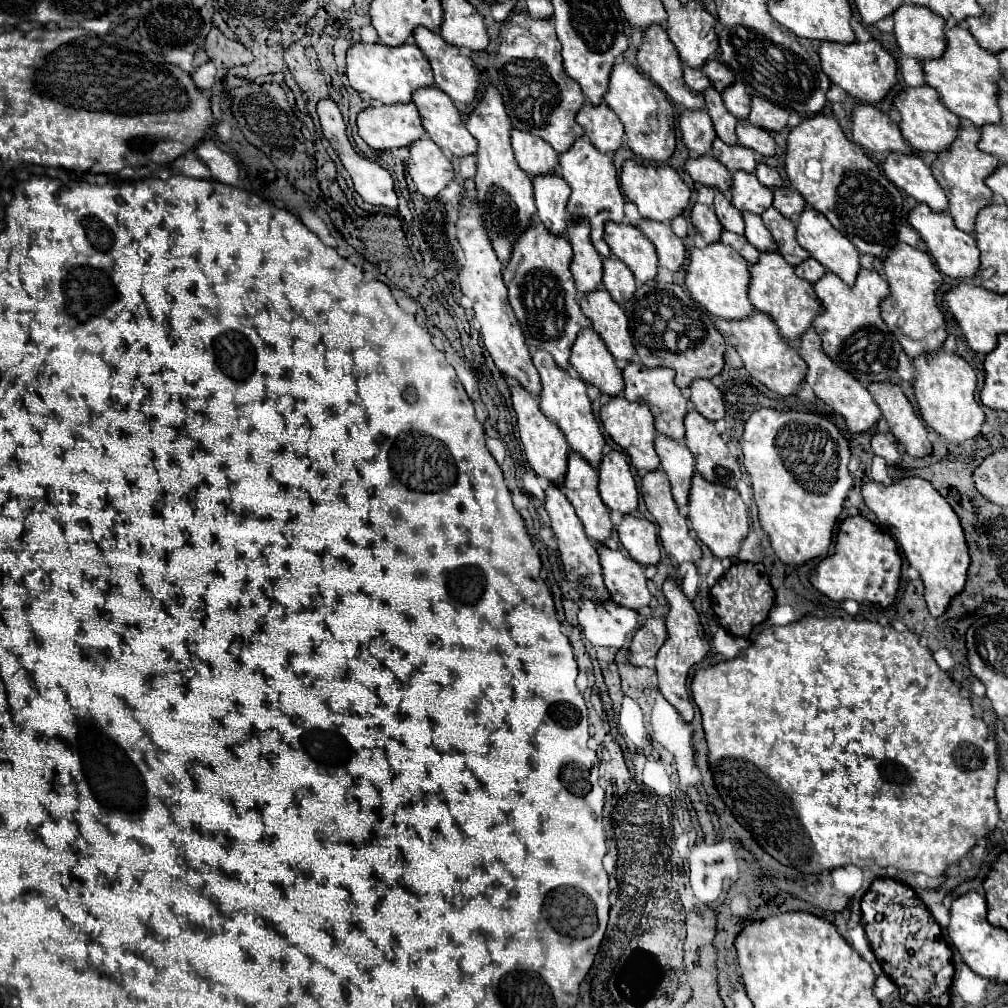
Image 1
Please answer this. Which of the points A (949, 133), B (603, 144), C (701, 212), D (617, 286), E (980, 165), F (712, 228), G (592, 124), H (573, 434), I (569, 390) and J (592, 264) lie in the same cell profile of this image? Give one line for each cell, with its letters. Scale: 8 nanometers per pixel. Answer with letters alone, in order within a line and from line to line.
A
B G
C F
D
E
H I
J

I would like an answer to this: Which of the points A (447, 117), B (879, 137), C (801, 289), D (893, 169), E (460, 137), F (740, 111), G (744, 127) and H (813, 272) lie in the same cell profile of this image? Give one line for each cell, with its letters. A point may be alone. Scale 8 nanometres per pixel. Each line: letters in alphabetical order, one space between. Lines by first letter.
A E
B
C
D
F
G
H

